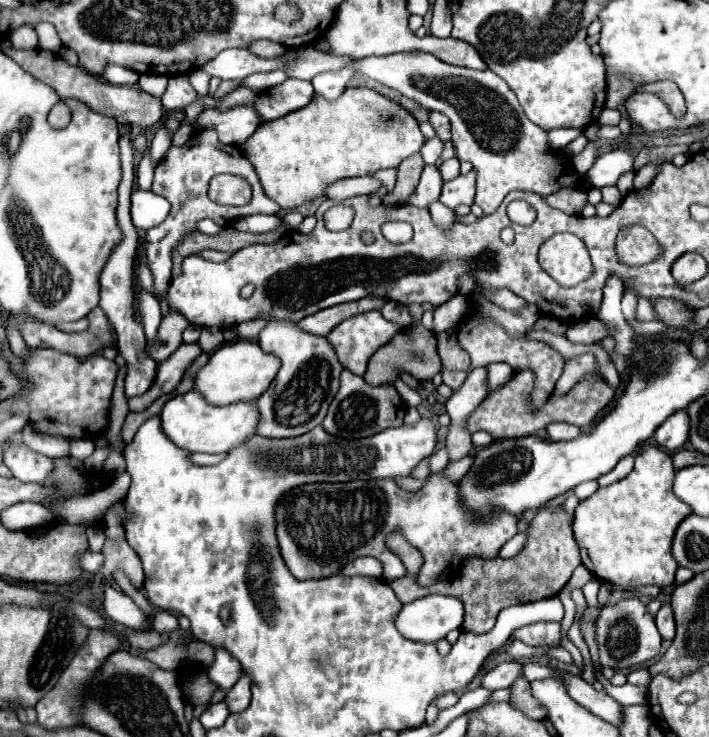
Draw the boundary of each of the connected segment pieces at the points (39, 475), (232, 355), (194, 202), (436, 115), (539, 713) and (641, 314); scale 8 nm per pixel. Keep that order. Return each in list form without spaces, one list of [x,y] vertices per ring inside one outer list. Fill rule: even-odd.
[[[20,432],[10,438],[10,446],[4,452],[4,464],[12,470],[14,478],[26,484],[44,484],[48,474],[54,470],[54,460],[34,454],[20,444]]]
[[[236,340],[222,344],[216,352],[210,354],[210,360],[204,368],[198,370],[194,378],[194,390],[204,394],[204,400],[214,406],[228,406],[232,402],[250,402],[256,400],[274,380],[280,362],[272,354],[264,354],[258,342]]]
[[[204,128],[198,130],[196,134],[190,136],[190,140],[184,146],[170,146],[168,152],[164,154],[164,158],[158,162],[156,172],[154,172],[154,184],[152,184],[152,192],[164,196],[170,204],[172,210],[168,214],[168,218],[158,224],[156,228],[146,232],[146,256],[148,256],[148,266],[154,274],[154,288],[156,288],[156,298],[162,300],[162,296],[166,294],[166,288],[170,284],[170,270],[172,270],[172,250],[174,246],[180,242],[180,238],[184,238],[184,234],[192,234],[196,232],[196,224],[204,218],[214,220],[220,226],[230,226],[236,218],[240,216],[250,216],[250,214],[276,214],[280,208],[276,202],[268,200],[262,192],[260,180],[256,174],[255,168],[247,158],[240,154],[240,150],[234,148],[234,154],[226,152],[226,146],[218,140],[216,130],[212,128]],[[216,174],[238,174],[242,178],[246,178],[252,186],[252,198],[246,206],[242,208],[234,208],[234,206],[220,206],[216,202],[212,202],[206,192],[208,192],[208,182],[216,176]]]
[[[430,112],[430,124],[432,124],[432,128],[436,130],[436,134],[446,142],[446,140],[450,140],[450,120],[444,116],[444,114],[440,114],[440,112]]]
[[[520,676],[512,686],[510,686],[510,700],[512,706],[524,710],[524,714],[528,714],[528,718],[536,718],[542,720],[546,716],[546,710],[530,696],[530,684],[524,676]]]
[[[645,298],[638,299],[636,318],[640,321],[658,321],[651,303]]]

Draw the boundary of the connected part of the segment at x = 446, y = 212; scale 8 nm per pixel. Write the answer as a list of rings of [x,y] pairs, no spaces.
[[[432,202],[428,206],[430,214],[432,214],[432,220],[440,226],[440,228],[450,228],[454,224],[454,212],[450,208],[446,208],[442,202]]]

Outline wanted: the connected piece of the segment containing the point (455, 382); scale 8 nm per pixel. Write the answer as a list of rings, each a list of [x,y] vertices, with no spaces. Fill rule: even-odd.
[[[442,368],[442,370],[440,370],[442,382],[448,384],[452,390],[458,390],[458,388],[464,384],[468,372],[470,372],[470,370],[450,370],[450,368]]]

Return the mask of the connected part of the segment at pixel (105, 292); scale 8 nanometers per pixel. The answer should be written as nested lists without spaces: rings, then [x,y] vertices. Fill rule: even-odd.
[[[130,132],[120,134],[120,162],[122,162],[122,182],[118,188],[118,208],[116,208],[116,220],[122,230],[122,242],[118,242],[100,274],[100,308],[106,312],[110,324],[114,326],[116,332],[116,348],[118,354],[126,360],[126,378],[124,378],[124,394],[128,398],[144,394],[154,376],[156,376],[156,362],[144,354],[146,350],[146,338],[144,338],[144,326],[142,322],[136,320],[136,248],[138,248],[138,232],[130,220],[130,194],[134,186],[134,146],[132,146],[132,136]]]

